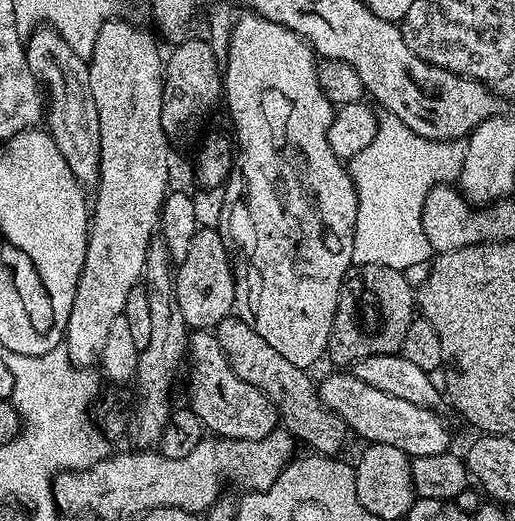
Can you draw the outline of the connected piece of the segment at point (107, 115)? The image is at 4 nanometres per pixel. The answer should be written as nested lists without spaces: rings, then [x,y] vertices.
[[[112,20],[97,32],[89,59],[89,86],[97,100],[97,120],[101,120],[101,168],[99,185],[93,196],[93,221],[87,235],[87,255],[83,271],[73,296],[65,349],[72,362],[80,368],[91,368],[99,362],[113,320],[123,314],[129,292],[140,285],[149,244],[161,226],[163,201],[167,199],[171,182],[172,143],[161,124],[165,58],[147,30],[138,30],[131,22]]]

